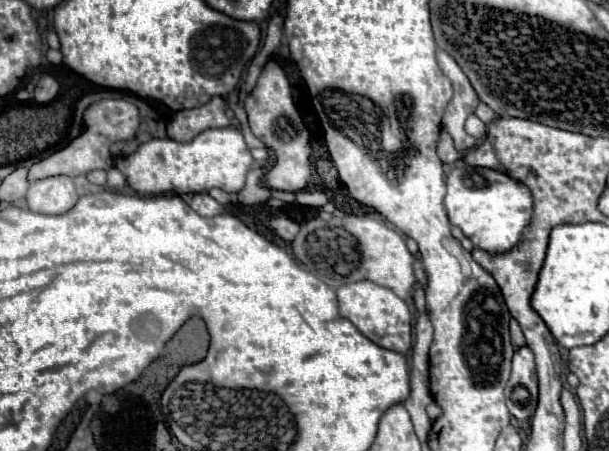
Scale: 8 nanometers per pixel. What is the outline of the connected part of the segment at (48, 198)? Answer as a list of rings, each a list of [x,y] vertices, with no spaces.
[[[47,177],[29,185],[27,191],[27,207],[33,213],[45,215],[61,215],[67,213],[79,195],[75,191],[75,183],[71,177]]]

